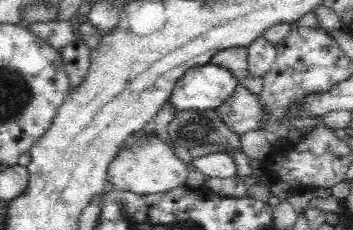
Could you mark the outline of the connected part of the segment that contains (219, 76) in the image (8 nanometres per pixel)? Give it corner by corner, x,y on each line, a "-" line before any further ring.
213,65
195,66
185,71
172,90
168,103
178,111
213,110
223,104
241,84
229,70

